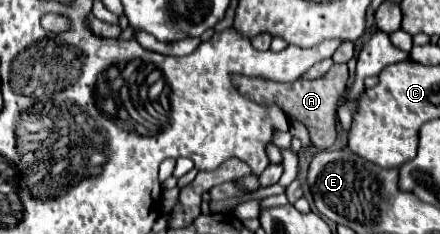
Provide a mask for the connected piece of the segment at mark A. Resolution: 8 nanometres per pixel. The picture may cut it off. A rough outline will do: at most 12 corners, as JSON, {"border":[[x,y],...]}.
{"border":[[347,65],[319,79],[281,85],[239,75],[253,101],[279,103],[307,125],[311,143],[331,149]]}

